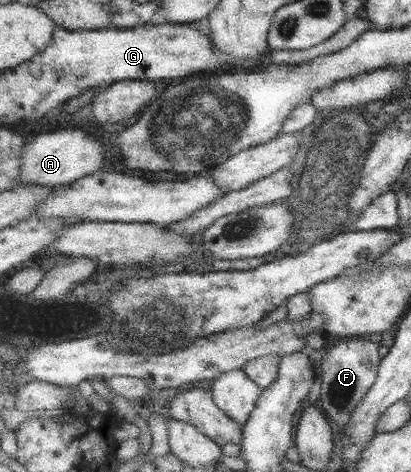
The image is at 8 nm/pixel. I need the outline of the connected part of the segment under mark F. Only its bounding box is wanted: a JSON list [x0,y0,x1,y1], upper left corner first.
[318,341,382,439]

